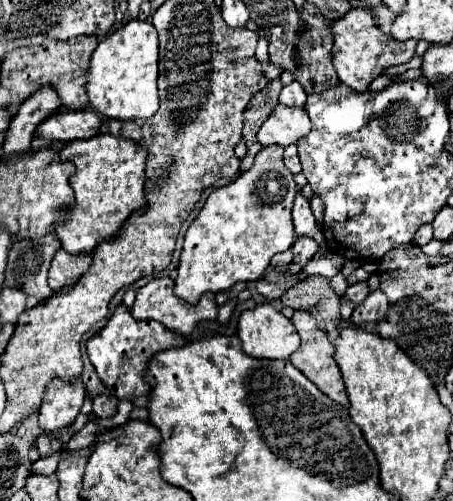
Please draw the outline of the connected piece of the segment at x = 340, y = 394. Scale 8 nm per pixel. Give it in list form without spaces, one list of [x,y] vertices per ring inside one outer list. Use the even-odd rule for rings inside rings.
[[[295,311],[295,315],[291,317],[297,333],[301,335],[301,347],[291,355],[291,363],[309,379],[313,381],[329,399],[337,401],[343,407],[349,407],[349,399],[347,399],[347,389],[343,383],[343,375],[339,371],[337,361],[333,359],[333,345],[327,337],[325,331],[321,331],[315,323],[315,319],[307,313],[307,311]]]

